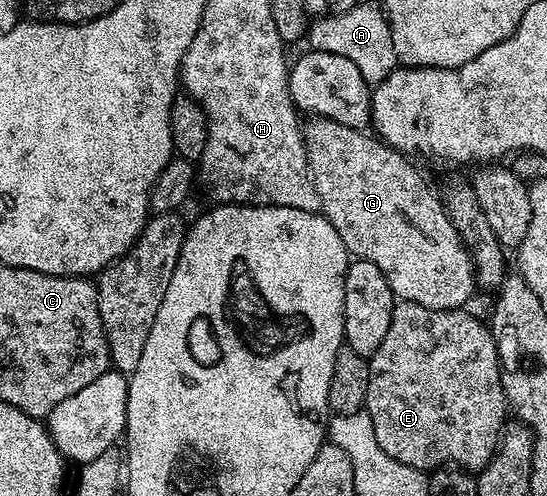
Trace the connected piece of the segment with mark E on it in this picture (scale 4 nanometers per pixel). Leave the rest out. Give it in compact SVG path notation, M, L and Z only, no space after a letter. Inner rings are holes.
M410 301L394 304L386 338L375 355L368 360L364 410L371 415L379 447L397 462L420 470L447 462L458 468L480 471L497 450L509 409L501 385L498 351L492 330L467 312L469 311L462 308L422 307Z

